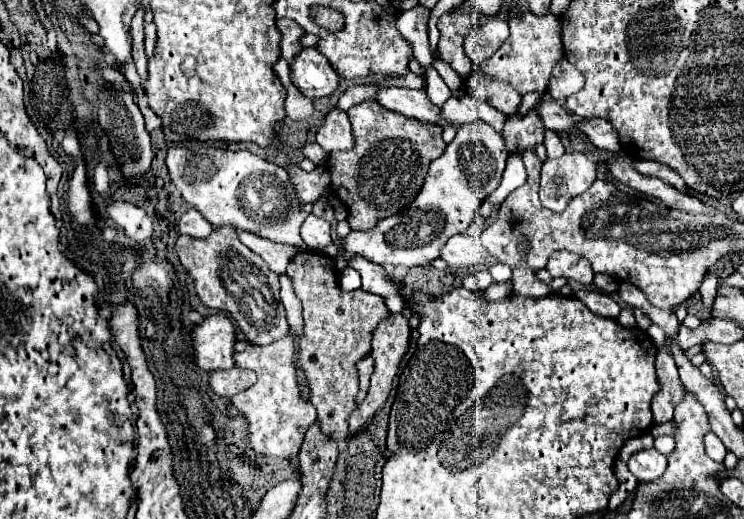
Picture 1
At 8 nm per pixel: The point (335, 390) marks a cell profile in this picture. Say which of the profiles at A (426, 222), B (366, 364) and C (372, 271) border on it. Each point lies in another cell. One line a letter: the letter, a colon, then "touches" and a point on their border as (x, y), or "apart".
A: touches (332, 266)
B: touches (357, 376)
C: touches (379, 296)

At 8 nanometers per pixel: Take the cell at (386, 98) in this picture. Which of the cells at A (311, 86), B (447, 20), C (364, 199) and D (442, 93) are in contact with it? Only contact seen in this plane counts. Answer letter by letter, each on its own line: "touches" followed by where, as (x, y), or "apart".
A: apart
B: apart
C: touches (407, 116)
D: touches (429, 98)

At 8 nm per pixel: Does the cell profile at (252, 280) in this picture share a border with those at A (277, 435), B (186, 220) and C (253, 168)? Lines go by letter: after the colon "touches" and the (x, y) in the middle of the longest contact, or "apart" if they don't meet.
A: touches (267, 344)
B: touches (198, 237)
C: touches (226, 225)

